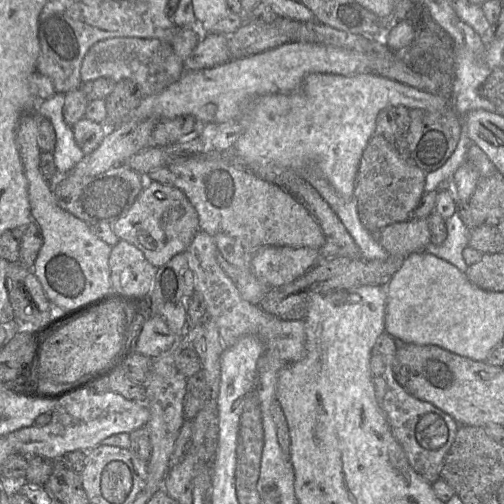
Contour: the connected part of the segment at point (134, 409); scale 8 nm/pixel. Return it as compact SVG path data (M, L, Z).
M83 389L56 401L51 410L51 420L44 426L31 425L6 435L14 452L24 456L40 455L58 460L65 453L76 450L91 450L114 434L130 433L146 425L150 411L145 402L128 400L120 394L108 391L97 393Z

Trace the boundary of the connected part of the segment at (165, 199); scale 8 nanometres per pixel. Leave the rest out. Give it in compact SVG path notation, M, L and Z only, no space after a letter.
M148 181L126 214L112 225L112 230L120 240L138 248L158 268L188 249L199 231L199 219L197 211L180 189Z

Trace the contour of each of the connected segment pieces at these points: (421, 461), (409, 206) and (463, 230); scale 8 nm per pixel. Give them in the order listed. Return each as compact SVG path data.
M384 331L372 349L370 370L376 399L410 466L420 477L432 484L440 478L444 458L456 438L460 425L447 413L429 402L414 397L398 384L393 372L397 347L396 339Z
M374 134L363 154L355 180L354 195L359 219L370 233L384 227L405 222L412 214L425 192L426 173L410 159L402 158L380 134Z
M456 211L445 220L447 237L440 245L430 243L424 251L433 254L464 272L469 267L462 256L462 251L469 243L468 227L463 223L460 214Z

